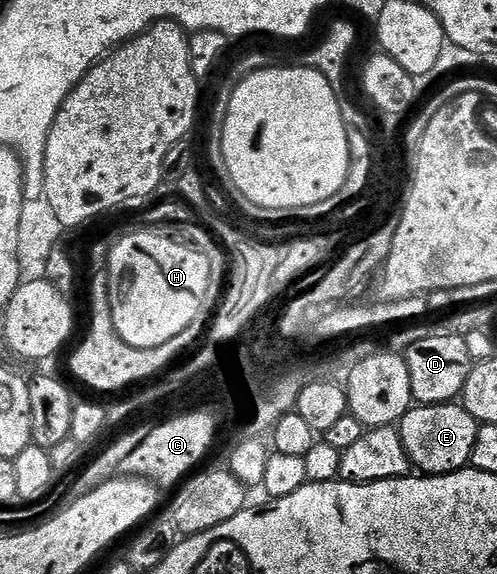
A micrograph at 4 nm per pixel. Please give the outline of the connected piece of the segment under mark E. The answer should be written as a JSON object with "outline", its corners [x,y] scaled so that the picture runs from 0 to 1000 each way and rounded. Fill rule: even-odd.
{"outline":[[[932,704],[841,706],[817,716],[801,737],[805,763],[813,782],[827,798],[831,812],[847,826],[863,831],[920,824],[926,817],[944,815],[954,786],[954,763],[962,760],[966,735],[934,713]]]}

